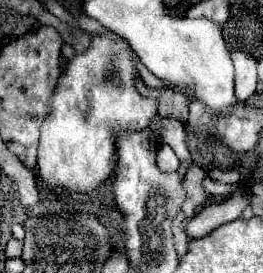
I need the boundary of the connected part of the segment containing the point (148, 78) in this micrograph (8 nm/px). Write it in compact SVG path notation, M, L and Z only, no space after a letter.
M130 48L130 52L132 52L132 56L134 56L134 59L136 60L136 67L139 70L139 74L143 80L143 82L152 88L163 88L163 87L171 87L174 88L176 86L169 84L166 81L163 81L159 78L156 78L145 66L142 64L141 60L138 58L138 56L135 54L135 52Z

